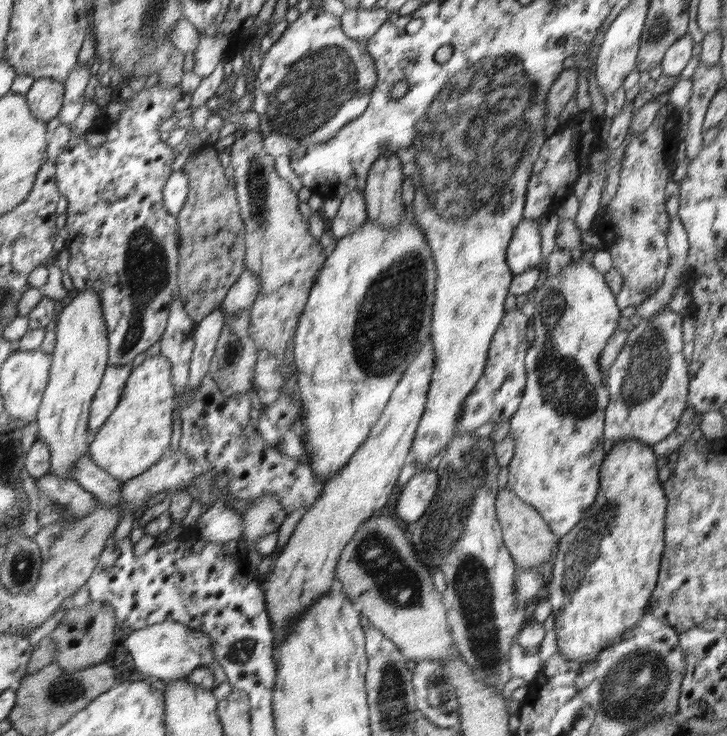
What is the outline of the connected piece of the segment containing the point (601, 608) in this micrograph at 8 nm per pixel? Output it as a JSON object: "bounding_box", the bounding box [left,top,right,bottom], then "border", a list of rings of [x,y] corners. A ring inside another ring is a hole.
{"bounding_box":[548,440,667,662],"border":[[[620,440],[610,449],[600,467],[596,501],[584,512],[579,524],[557,544],[548,599],[556,619],[557,652],[566,660],[588,662],[614,640],[634,629],[649,612],[649,598],[655,589],[662,557],[667,508],[663,484],[658,479],[657,456],[652,445],[642,440]]]}

